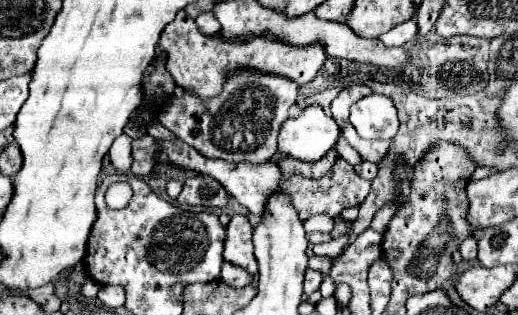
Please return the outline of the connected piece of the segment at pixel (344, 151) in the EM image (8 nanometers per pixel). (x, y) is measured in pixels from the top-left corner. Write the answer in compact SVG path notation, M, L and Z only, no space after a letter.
M340 139L340 143L336 143L334 151L338 151L340 159L348 161L350 165L354 165L354 163L360 163L360 161L362 161L362 157L360 157L360 155L358 155L350 145L348 145L348 141L346 141L346 139Z

